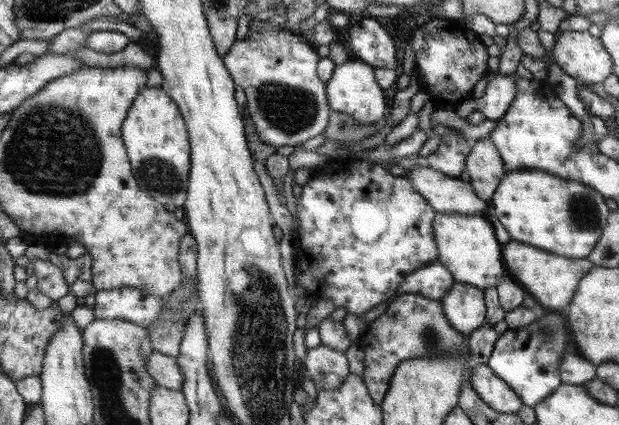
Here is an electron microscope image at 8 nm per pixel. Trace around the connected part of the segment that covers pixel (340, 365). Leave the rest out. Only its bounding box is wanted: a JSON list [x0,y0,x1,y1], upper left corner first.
[302,344,347,390]

